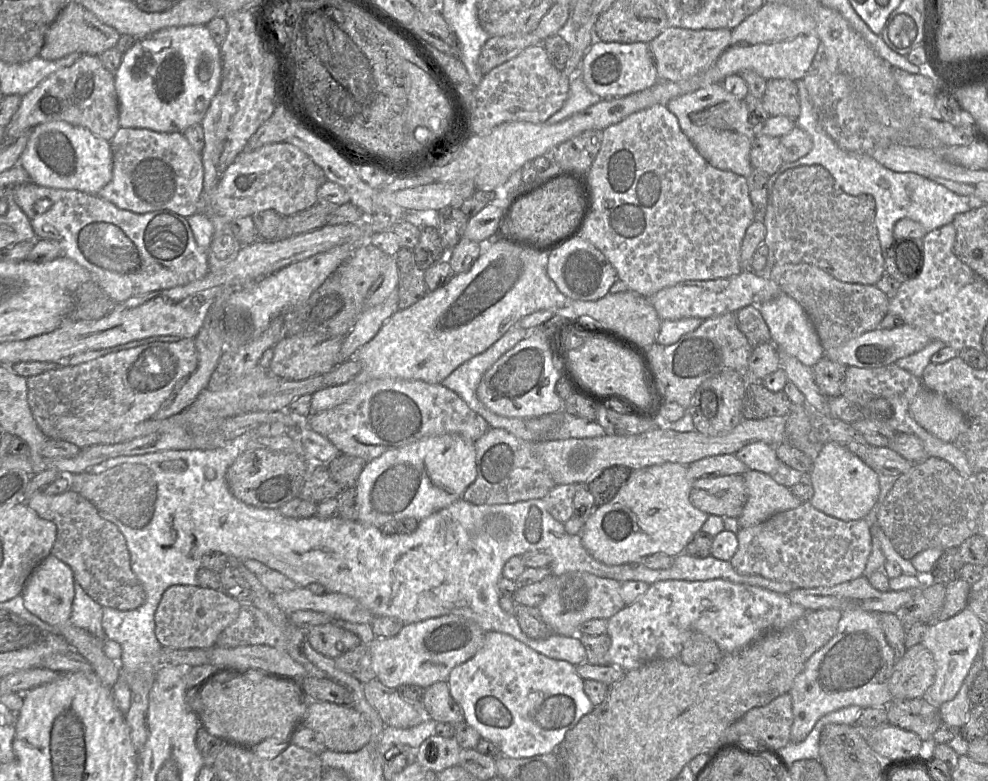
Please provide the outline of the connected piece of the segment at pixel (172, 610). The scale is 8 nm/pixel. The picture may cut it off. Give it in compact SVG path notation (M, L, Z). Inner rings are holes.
M173 585L165 590L155 612L155 634L162 646L191 649L211 648L218 636L238 617L241 602L221 589Z

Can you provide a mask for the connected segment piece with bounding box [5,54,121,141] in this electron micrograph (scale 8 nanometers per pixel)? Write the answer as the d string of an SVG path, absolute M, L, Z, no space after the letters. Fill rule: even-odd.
M80 55L74 64L52 73L21 98L19 109L5 126L6 138L17 137L39 124L65 121L110 141L121 127L114 74L104 67L98 55Z

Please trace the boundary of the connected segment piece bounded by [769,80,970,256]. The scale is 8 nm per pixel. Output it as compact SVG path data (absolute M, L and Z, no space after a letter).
M803 80L796 81L800 103L800 114L797 126L808 133L813 147L804 157L795 162L783 163L779 170L769 177L771 182L789 168L809 165L824 167L834 178L837 186L846 194L857 196L867 194L875 203L875 226L883 252L892 245L895 223L902 218L909 218L920 223L927 232L952 223L955 215L970 210L968 199L957 195L946 187L937 184L921 175L910 172L896 172L875 161L868 153L848 152L841 149L818 125L814 108Z

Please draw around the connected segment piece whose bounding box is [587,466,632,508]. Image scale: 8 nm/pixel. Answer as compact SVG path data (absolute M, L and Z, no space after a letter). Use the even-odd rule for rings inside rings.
M625 466L606 468L587 483L595 508L610 502L621 486L627 482L632 470Z

